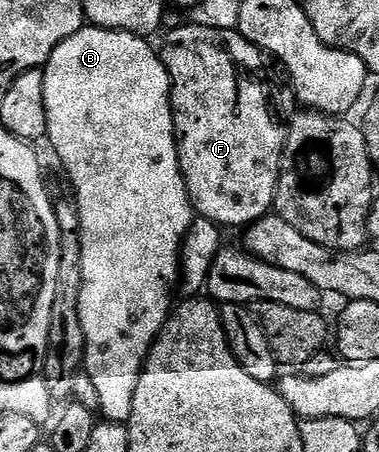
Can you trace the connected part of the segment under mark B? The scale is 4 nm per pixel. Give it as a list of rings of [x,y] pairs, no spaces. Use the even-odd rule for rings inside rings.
[[[83,27],[76,31],[46,60],[44,66],[44,107],[48,111],[48,127],[46,137],[54,148],[56,156],[62,160],[66,173],[70,176],[70,185],[74,188],[73,200],[78,206],[80,219],[80,236],[82,239],[82,270],[84,283],[80,287],[80,325],[84,331],[84,371],[93,380],[97,392],[100,394],[100,413],[107,421],[119,423],[129,422],[132,415],[132,399],[136,399],[136,383],[140,383],[140,375],[146,366],[146,357],[150,348],[157,341],[160,331],[166,326],[170,318],[170,292],[177,290],[180,285],[182,272],[182,246],[188,234],[190,225],[195,219],[194,207],[190,203],[190,196],[184,183],[184,175],[178,158],[178,137],[174,134],[174,112],[170,106],[170,76],[164,67],[159,50],[150,46],[151,42],[134,33],[121,33],[115,29],[99,29],[97,27]]]

